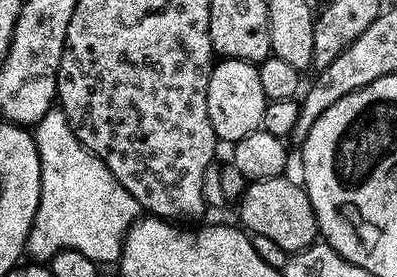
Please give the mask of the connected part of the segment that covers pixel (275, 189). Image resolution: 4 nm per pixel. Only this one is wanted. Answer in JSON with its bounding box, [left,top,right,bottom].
[236,175,320,255]

